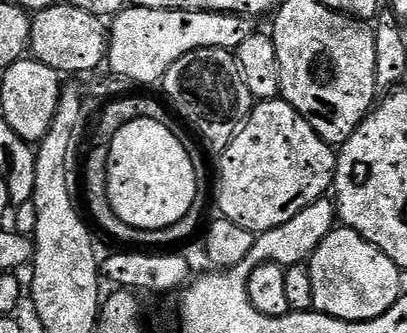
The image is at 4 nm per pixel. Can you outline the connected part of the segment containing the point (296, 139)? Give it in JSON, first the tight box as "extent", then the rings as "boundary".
{"extent":[219,97,336,233],"boundary":[[[283,97],[257,102],[227,149],[219,152],[219,214],[253,233],[285,225],[300,210],[329,194],[336,157],[330,144]]]}

